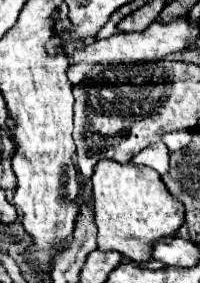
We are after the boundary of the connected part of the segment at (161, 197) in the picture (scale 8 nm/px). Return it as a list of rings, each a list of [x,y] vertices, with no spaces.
[[[104,161],[100,167],[96,167],[92,185],[98,225],[98,249],[102,251],[118,251],[134,263],[146,263],[152,259],[156,241],[174,237],[184,223],[184,205],[168,195],[168,189],[164,183],[160,183],[160,175],[148,167]]]

